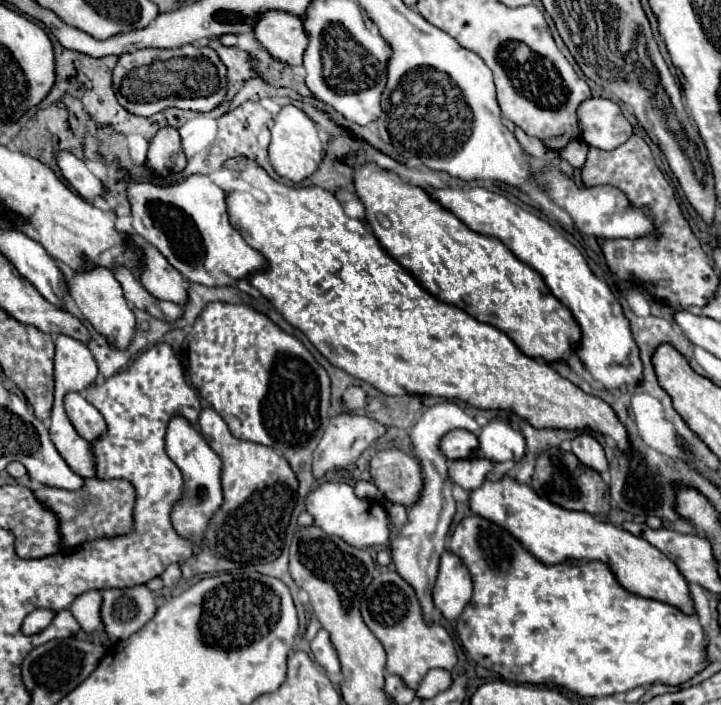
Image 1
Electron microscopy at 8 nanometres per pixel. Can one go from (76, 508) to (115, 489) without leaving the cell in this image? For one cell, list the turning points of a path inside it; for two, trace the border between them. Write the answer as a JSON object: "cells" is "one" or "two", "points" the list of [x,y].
{"cells":"one","points":[[99,507]]}

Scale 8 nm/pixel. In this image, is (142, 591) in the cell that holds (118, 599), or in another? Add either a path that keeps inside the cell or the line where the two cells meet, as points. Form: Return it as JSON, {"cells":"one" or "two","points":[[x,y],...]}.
{"cells":"one","points":[[129,593]]}

